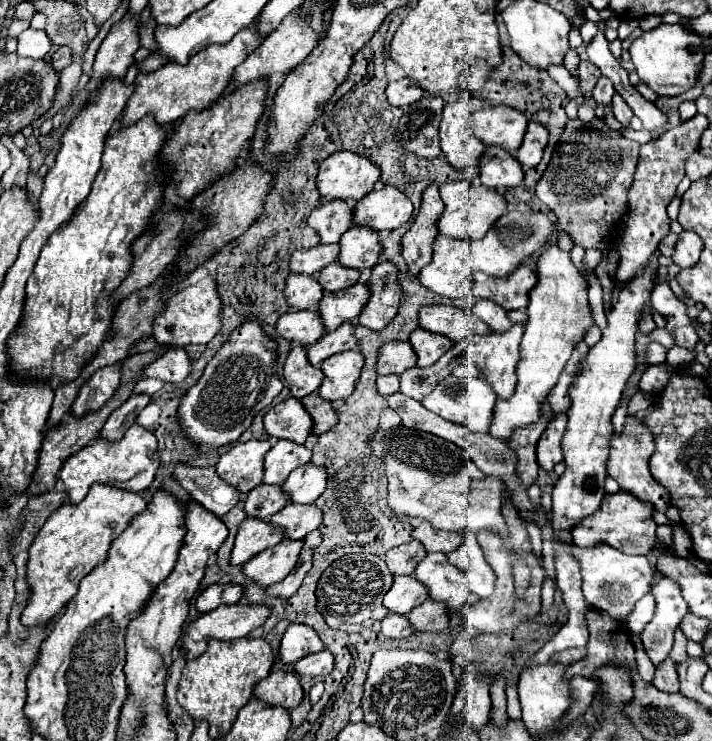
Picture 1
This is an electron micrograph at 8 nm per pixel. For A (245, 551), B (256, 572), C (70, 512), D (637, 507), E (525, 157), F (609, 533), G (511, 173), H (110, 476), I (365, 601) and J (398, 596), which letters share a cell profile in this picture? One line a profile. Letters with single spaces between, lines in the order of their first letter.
A
B
C
D F
E
G
H
I
J

